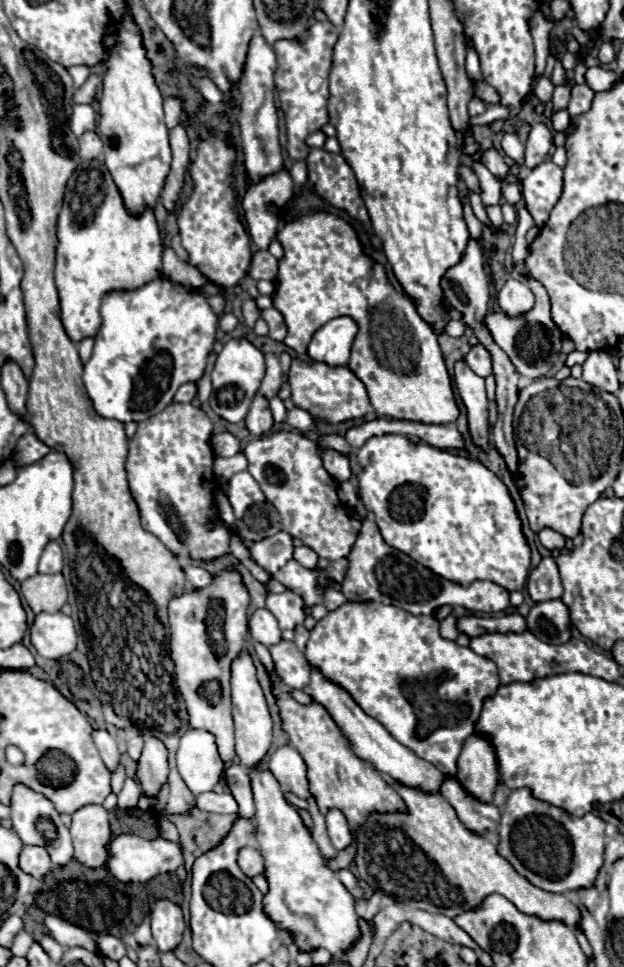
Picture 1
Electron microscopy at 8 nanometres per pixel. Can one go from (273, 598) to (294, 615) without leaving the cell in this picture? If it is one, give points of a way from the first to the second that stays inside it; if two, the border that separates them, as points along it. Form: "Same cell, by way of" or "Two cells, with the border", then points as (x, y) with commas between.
Same cell, by way of (281, 607)

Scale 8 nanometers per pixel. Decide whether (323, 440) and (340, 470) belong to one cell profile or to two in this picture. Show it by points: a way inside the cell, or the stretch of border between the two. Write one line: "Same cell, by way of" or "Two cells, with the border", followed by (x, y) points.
Two cells, with the border (321, 452), (324, 451), (324, 449), (334, 449), (334, 451), (338, 451), (338, 453), (345, 455), (347, 458), (350, 458)

